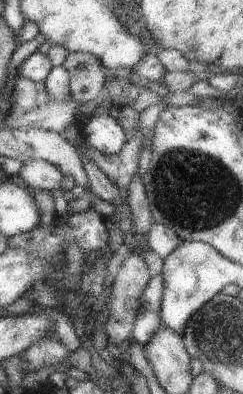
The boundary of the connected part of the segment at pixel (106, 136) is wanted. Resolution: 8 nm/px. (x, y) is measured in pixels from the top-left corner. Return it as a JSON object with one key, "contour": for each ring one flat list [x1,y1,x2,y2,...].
{"contour":[[110,115,93,117,80,127,80,134,86,144,107,155,119,153,128,139,117,119]]}

